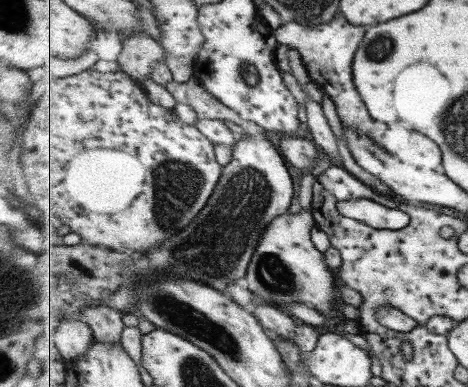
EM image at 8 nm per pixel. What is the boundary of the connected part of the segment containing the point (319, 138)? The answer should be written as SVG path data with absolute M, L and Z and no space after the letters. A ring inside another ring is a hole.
M309 98L305 110L307 119L306 130L310 131L314 142L326 152L333 164L343 168L339 145L337 145L337 139L335 139L327 117L323 115L323 107Z

